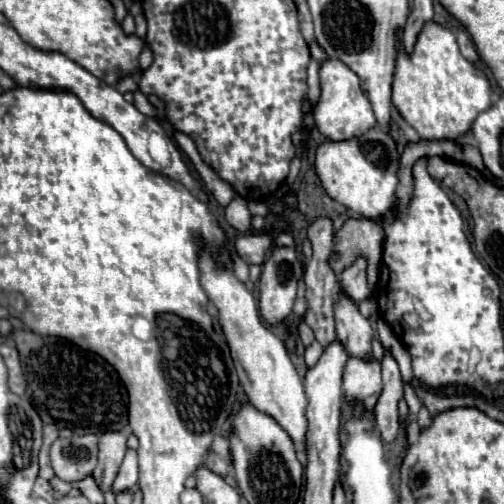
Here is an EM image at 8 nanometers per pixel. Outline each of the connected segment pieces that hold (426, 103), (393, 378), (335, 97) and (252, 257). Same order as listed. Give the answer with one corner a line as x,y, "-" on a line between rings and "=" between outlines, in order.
428,21
424,23
412,53
404,51
402,43
396,45
392,105
422,139
458,139
470,129
472,121
492,105
490,83
480,69
462,57
454,33
=
388,349
384,351
384,359
382,359
382,383
384,383
384,391
374,407
374,419
382,433
382,439
394,441
400,427
398,401
402,399
404,391
402,391
402,377
398,363
=
326,59
320,65
318,75
320,75
320,99
314,105
314,123
328,141
352,139
352,135
362,135
364,131
376,125
372,105
368,97
362,93
360,79
352,69
348,69
338,59
=
272,233
260,235
240,235
234,241
234,249
246,263
262,263
266,259
266,251
270,251

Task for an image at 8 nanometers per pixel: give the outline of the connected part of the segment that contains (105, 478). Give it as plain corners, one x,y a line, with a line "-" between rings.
108,431
100,435
100,455
94,469
94,479
102,491
110,491
126,449
126,435
122,431

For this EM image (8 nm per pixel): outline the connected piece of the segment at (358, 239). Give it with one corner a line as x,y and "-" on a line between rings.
348,219
342,229
334,235
334,251
330,257
330,267
336,275
340,275
352,261
360,255
368,259
368,285
376,287
382,259
382,243
384,243
384,225
386,221
376,219

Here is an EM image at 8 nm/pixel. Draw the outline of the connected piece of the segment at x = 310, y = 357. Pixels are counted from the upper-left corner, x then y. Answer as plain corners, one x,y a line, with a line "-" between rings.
314,341
310,347
306,347
306,355
304,355
304,359
306,359
306,365
308,367
312,367
316,361
318,361
318,357
322,355
322,345
318,343
318,341

